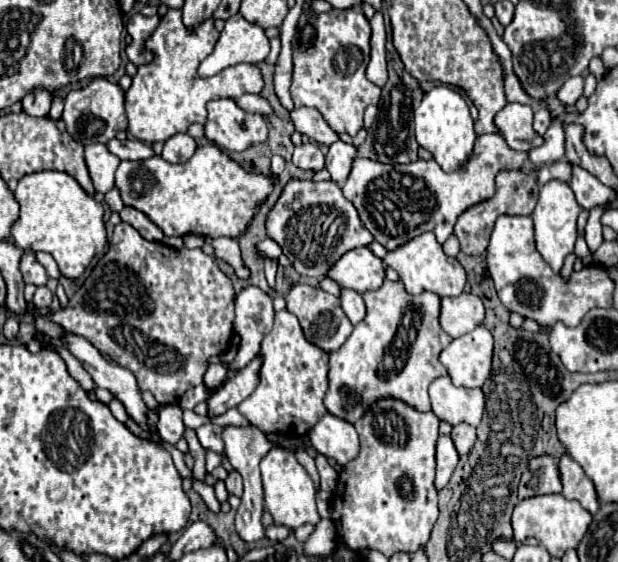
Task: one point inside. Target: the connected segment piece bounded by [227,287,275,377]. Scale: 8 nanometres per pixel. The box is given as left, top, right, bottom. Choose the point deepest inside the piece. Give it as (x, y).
(254, 312)

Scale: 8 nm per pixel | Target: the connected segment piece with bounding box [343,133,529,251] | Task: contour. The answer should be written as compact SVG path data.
M483 133L475 139L473 157L465 169L445 173L433 159L413 161L407 165L383 165L379 161L357 157L343 195L355 205L363 225L375 235L387 251L407 243L409 239L431 231L439 243L453 233L457 219L473 205L489 201L495 195L495 177L499 171L521 171L529 161L527 153L513 151L497 133Z

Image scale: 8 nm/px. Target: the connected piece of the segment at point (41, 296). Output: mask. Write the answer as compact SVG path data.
M45 285L43 287L37 287L37 291L33 295L35 307L49 307L51 305L51 299L53 299L53 293Z

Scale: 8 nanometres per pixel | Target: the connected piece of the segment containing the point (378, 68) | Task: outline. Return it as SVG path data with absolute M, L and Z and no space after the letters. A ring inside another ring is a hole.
M377 11L375 17L371 19L371 63L367 67L367 79L373 81L377 87L383 87L387 81L387 59L385 59L385 41L387 41L387 31L385 31L385 21L383 13Z

